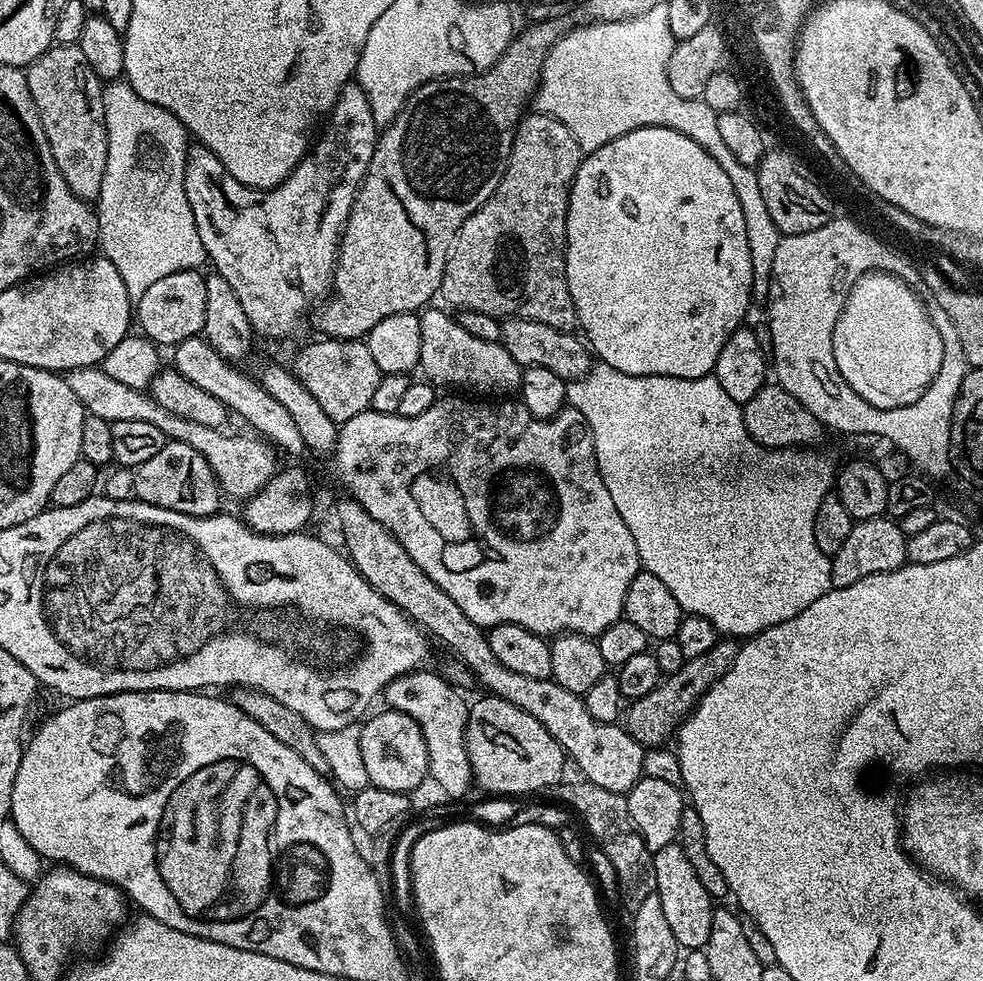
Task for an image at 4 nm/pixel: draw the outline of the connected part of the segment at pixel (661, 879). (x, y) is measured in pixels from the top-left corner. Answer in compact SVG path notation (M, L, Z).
M679 843L662 846L652 858L654 862L654 878L656 890L654 895L662 902L662 910L666 913L666 923L670 926L674 938L681 949L700 950L710 938L710 922L714 911L714 901L706 894L698 874L694 874L694 866L690 866L690 858L680 849Z

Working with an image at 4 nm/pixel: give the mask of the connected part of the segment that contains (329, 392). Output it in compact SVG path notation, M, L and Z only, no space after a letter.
M319 339L297 354L294 373L302 386L314 396L318 406L322 406L322 410L326 410L328 417L339 426L371 409L374 390L378 390L382 373L363 339Z

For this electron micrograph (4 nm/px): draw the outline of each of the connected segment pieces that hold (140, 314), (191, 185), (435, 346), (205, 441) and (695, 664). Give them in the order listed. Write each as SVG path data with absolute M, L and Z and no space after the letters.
M187 268L174 274L166 274L166 278L154 282L154 286L150 286L150 290L146 290L146 294L142 294L142 298L135 301L135 323L137 325L140 323L141 329L139 328L139 331L153 344L175 346L181 344L186 338L203 333L204 323L206 322L206 276L205 273L202 273L203 271Z
M349 82L343 88L326 123L328 129L321 134L320 141L318 136L296 169L277 188L251 188L238 182L238 178L218 162L215 154L199 142L188 149L184 185L198 226L198 238L202 238L207 259L216 267L213 269L234 286L234 294L238 294L238 302L242 302L242 310L246 310L253 333L259 335L260 332L264 336L290 335L308 308L308 296L323 297L329 291L336 270L340 235L344 233L356 191L360 189L376 149L378 125L374 122L374 114L370 114L370 102L366 102L366 94L359 84Z
M434 306L427 307L426 309L423 309L421 312L424 313L425 316L428 316L428 320L420 320L419 326L422 333L422 354L420 355L420 368L421 371L425 372L427 376L425 376L433 385L441 386L440 384L446 384L448 386L470 386L472 388L475 388L475 393L478 394L484 394L480 392L504 392L507 389L510 389L512 391L515 391L516 389L519 389L520 382L521 382L521 374L523 372L523 369L521 368L520 364L518 364L514 358L510 357L510 352L505 350L504 345L501 344L499 341L496 341L494 343L492 342L486 342L484 339L475 338L472 334L468 334L466 330L462 329L462 326L460 325L459 321L452 317L450 318L446 313L442 312L440 309L435 308Z
M103 367L71 369L64 376L64 381L66 386L70 386L70 390L74 390L74 395L78 402L82 402L87 415L102 418L107 424L130 420L150 422L152 426L158 426L158 430L162 430L162 434L168 440L177 440L186 446L194 446L194 450L198 450L198 454L206 458L221 489L227 495L229 492L230 495L237 496L240 502L259 494L278 471L278 464L272 457L273 449L261 439L254 440L250 436L227 436L227 431L219 428L198 426L198 422L190 422L190 418L178 418L178 414L170 414L170 410L158 406L145 391L131 388L126 386L126 382L117 382L110 378L110 374L106 374Z
M720 638L714 646L710 646L710 650L706 650L706 654L685 660L682 670L678 670L673 676L664 676L658 687L646 694L646 698L638 698L627 705L622 716L623 727L645 749L667 745L675 737L688 713L708 693L710 686L714 686L714 682L718 682L722 674L730 670L734 658L738 658L740 646L739 639Z

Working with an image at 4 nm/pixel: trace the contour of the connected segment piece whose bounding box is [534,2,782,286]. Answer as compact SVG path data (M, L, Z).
M662 2L633 20L605 24L585 23L585 28L573 27L553 45L540 71L540 83L534 93L537 113L553 116L578 142L581 153L587 154L606 146L614 138L639 128L669 128L686 134L730 178L734 194L742 206L746 221L746 243L750 246L752 283L767 285L772 278L774 254L778 254L781 233L766 210L762 190L758 187L756 169L742 164L730 154L718 131L718 114L706 106L703 98L678 98L668 81L668 54L674 47L674 37L668 29L667 3Z

